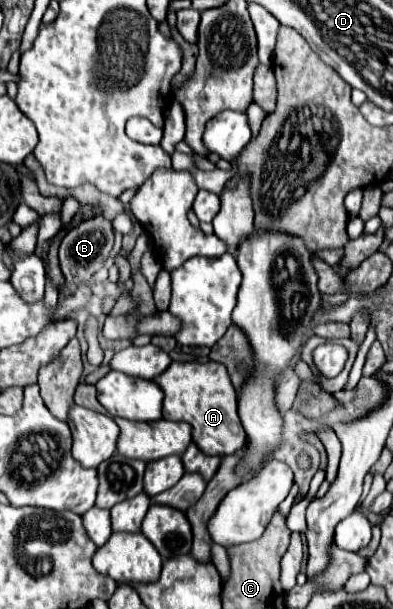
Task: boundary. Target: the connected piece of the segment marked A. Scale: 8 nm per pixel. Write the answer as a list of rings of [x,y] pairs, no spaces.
[[[174,361],[160,377],[154,379],[164,389],[164,407],[162,413],[170,421],[186,421],[192,425],[192,439],[198,449],[206,455],[234,455],[244,447],[246,433],[238,417],[236,389],[224,369],[224,365],[208,361],[196,363]]]

